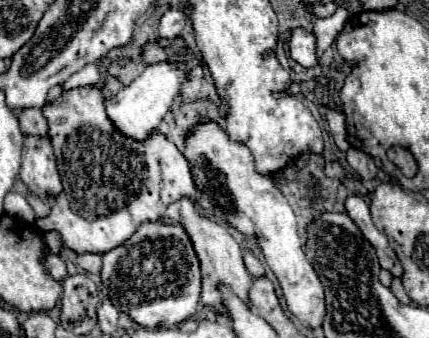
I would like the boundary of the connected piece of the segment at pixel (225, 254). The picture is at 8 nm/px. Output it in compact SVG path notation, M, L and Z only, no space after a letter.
M183 197L175 203L171 203L165 211L165 217L181 223L187 232L191 241L193 241L193 247L195 247L195 253L199 257L199 263L201 263L201 273L203 273L203 291L201 291L201 301L215 309L215 311L221 311L225 313L225 307L219 299L219 291L217 291L217 283L223 283L223 285L229 285L245 303L249 303L247 299L247 291L251 287L251 275L247 273L245 265L243 265L243 259L241 259L241 247L239 243L231 237L231 233L221 225L217 223L215 219L209 219L205 217L199 211L197 203L193 203L189 197Z

